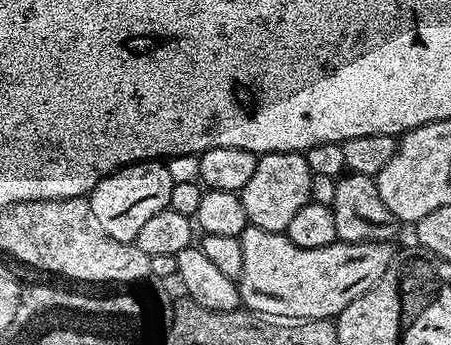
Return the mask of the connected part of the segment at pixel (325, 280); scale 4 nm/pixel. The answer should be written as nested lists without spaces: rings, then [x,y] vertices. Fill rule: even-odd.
[[[254,227],[244,229],[239,236],[243,265],[238,279],[239,300],[254,313],[265,315],[281,315],[293,319],[335,319],[353,299],[365,295],[381,275],[385,275],[385,267],[389,267],[393,256],[390,244],[382,241],[366,241],[365,243],[349,243],[337,240],[329,243],[329,247],[297,247],[287,238],[286,233],[261,231]]]

